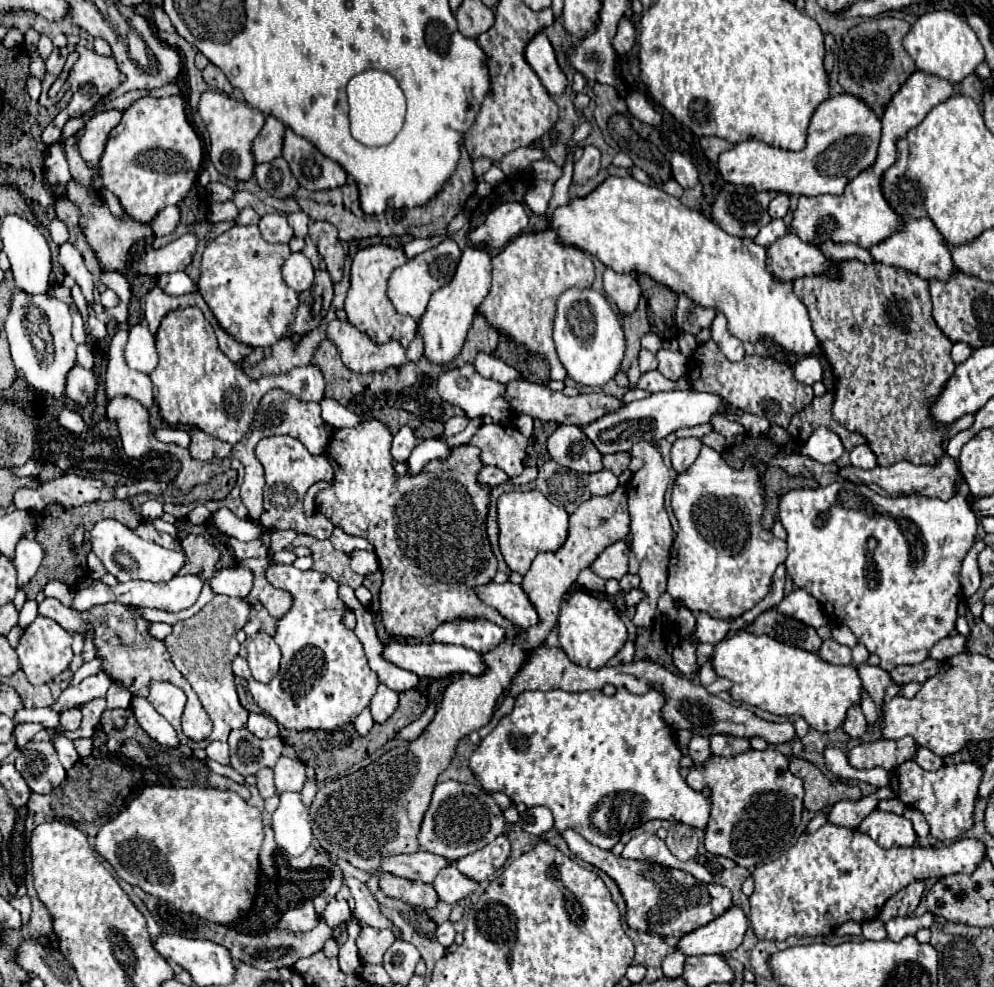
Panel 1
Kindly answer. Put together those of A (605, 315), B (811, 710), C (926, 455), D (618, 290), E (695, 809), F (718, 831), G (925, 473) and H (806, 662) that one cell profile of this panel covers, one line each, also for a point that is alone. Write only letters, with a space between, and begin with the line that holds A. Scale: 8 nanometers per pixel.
A
B H
C
D
E
F
G

